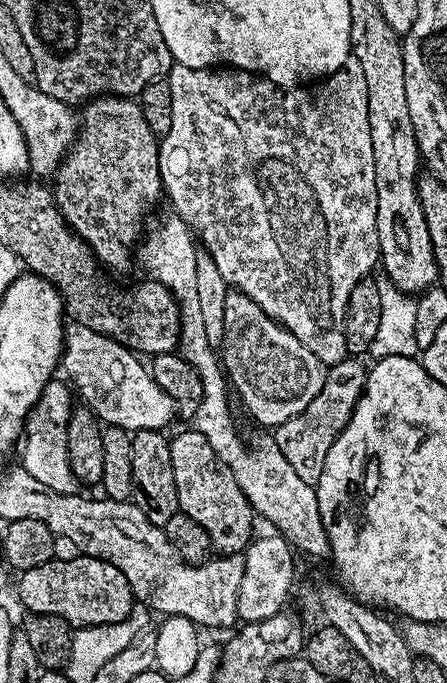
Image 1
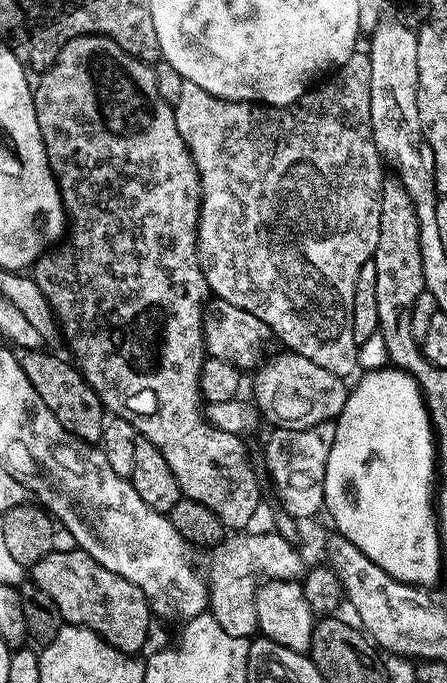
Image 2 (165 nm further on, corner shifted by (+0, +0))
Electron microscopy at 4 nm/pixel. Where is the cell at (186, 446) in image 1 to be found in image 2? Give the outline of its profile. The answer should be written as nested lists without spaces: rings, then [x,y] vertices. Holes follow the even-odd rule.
[[[79,36],[66,42],[56,61],[49,68],[43,69],[39,76],[40,81],[35,81],[34,84],[32,101],[48,165],[64,203],[68,227],[66,244],[72,247],[72,252],[49,251],[32,265],[30,277],[45,295],[46,302],[59,321],[62,340],[68,343],[69,350],[76,355],[76,367],[83,374],[84,381],[96,391],[105,409],[112,410],[112,407],[116,407],[115,411],[131,422],[143,439],[154,442],[154,446],[162,450],[162,458],[166,458],[170,470],[174,470],[174,478],[178,478],[180,491],[187,499],[202,502],[202,506],[210,506],[210,510],[214,510],[214,514],[222,518],[225,529],[247,529],[247,524],[255,518],[256,511],[260,508],[260,480],[251,468],[248,448],[241,437],[226,434],[226,430],[218,430],[213,424],[209,424],[207,415],[202,411],[202,373],[206,363],[204,310],[210,299],[210,289],[204,277],[196,242],[196,223],[200,220],[200,175],[186,142],[182,142],[182,134],[178,134],[176,109],[166,102],[166,98],[162,98],[162,94],[158,94],[155,67],[134,58],[129,52],[122,50],[118,42],[105,36]]]

